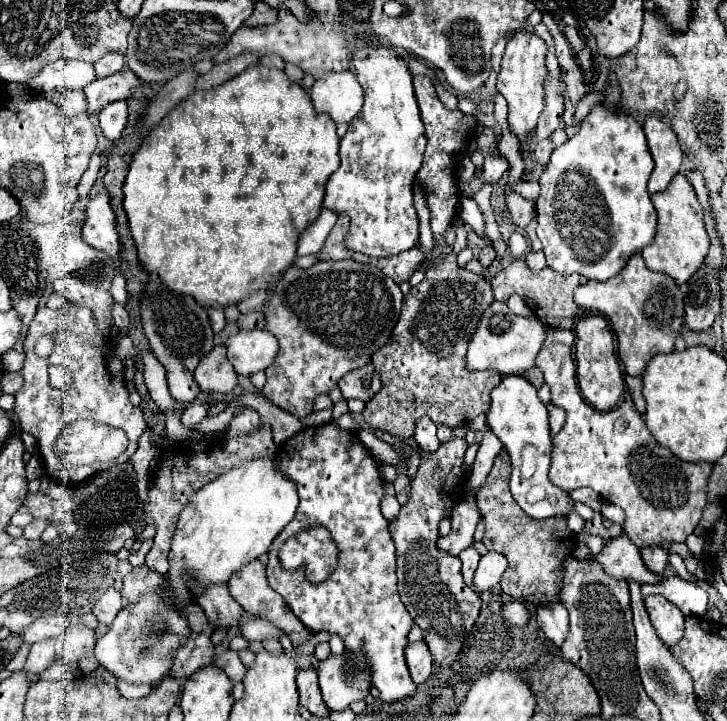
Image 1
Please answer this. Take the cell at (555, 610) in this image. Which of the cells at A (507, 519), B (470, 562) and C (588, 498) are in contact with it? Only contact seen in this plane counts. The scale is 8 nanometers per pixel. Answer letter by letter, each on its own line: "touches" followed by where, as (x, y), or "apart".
A: touches (547, 603)
B: apart
C: apart

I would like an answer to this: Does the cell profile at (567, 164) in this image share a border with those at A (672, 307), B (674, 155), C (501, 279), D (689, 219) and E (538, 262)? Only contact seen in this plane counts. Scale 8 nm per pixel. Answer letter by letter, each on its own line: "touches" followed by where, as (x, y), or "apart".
A: touches (612, 276)
B: touches (651, 158)
C: touches (563, 273)
D: touches (655, 225)
E: touches (545, 257)

